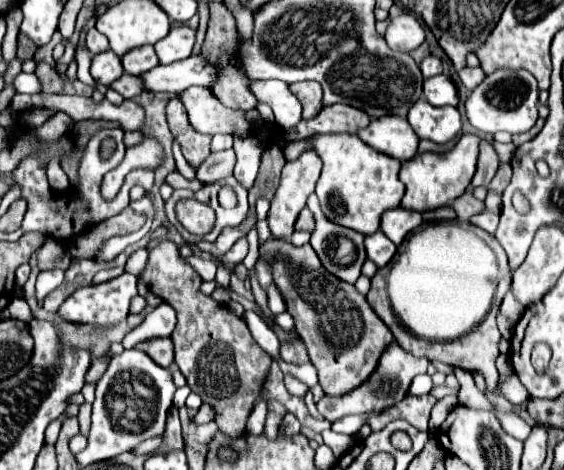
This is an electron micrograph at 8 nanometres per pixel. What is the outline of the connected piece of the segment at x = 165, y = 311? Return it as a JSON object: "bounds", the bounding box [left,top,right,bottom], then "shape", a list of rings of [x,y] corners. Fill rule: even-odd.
{"bounds":[122,303,176,347],"shape":[[[162,303],[146,315],[142,325],[138,325],[134,331],[130,331],[124,337],[122,345],[124,347],[134,347],[136,343],[148,341],[150,337],[170,337],[174,327],[176,327],[176,313],[168,303]]]}

